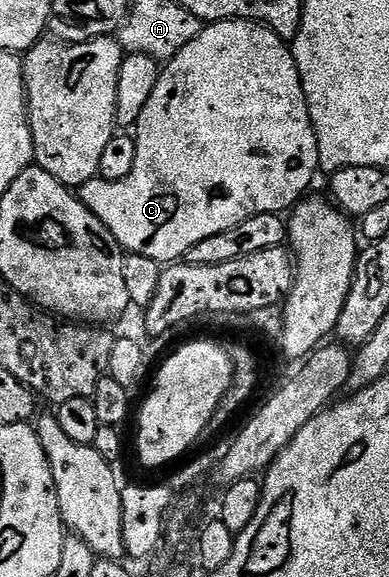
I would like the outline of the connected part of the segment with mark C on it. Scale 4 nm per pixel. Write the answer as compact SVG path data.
M255 21L206 24L198 37L170 57L143 115L139 115L135 136L137 150L131 175L118 181L83 183L79 196L126 253L147 255L147 259L162 263L180 262L195 243L231 231L255 215L281 215L292 210L310 192L309 184L319 173L317 136L293 50L279 35Z

